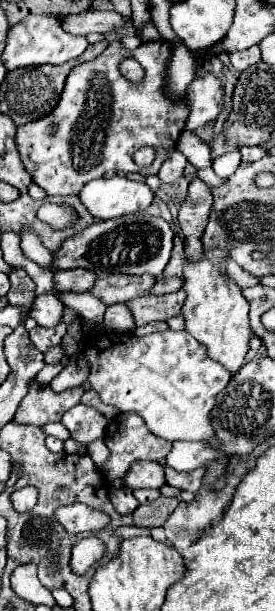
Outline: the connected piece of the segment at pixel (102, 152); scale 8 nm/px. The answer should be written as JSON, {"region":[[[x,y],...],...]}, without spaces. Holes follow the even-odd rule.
{"region":[[[114,41],[108,45],[108,49],[100,57],[96,57],[94,61],[76,65],[72,69],[72,73],[66,79],[64,95],[60,97],[60,103],[56,105],[56,111],[52,111],[44,119],[38,119],[38,123],[26,123],[24,127],[18,127],[16,145],[20,149],[24,167],[32,173],[32,179],[48,195],[78,195],[88,181],[102,177],[106,171],[118,171],[124,175],[140,173],[144,177],[156,175],[160,171],[162,161],[166,159],[166,151],[176,145],[176,139],[184,131],[184,115],[188,115],[188,111],[184,111],[184,101],[174,103],[164,95],[164,75],[166,75],[166,63],[172,55],[170,51],[172,47],[168,47],[166,41],[142,43],[134,51],[126,51],[122,49],[120,41]],[[128,57],[136,59],[144,67],[146,71],[144,83],[134,85],[120,75],[118,65]],[[146,145],[158,149],[156,159],[150,167],[138,167],[134,163],[134,153]]]}

